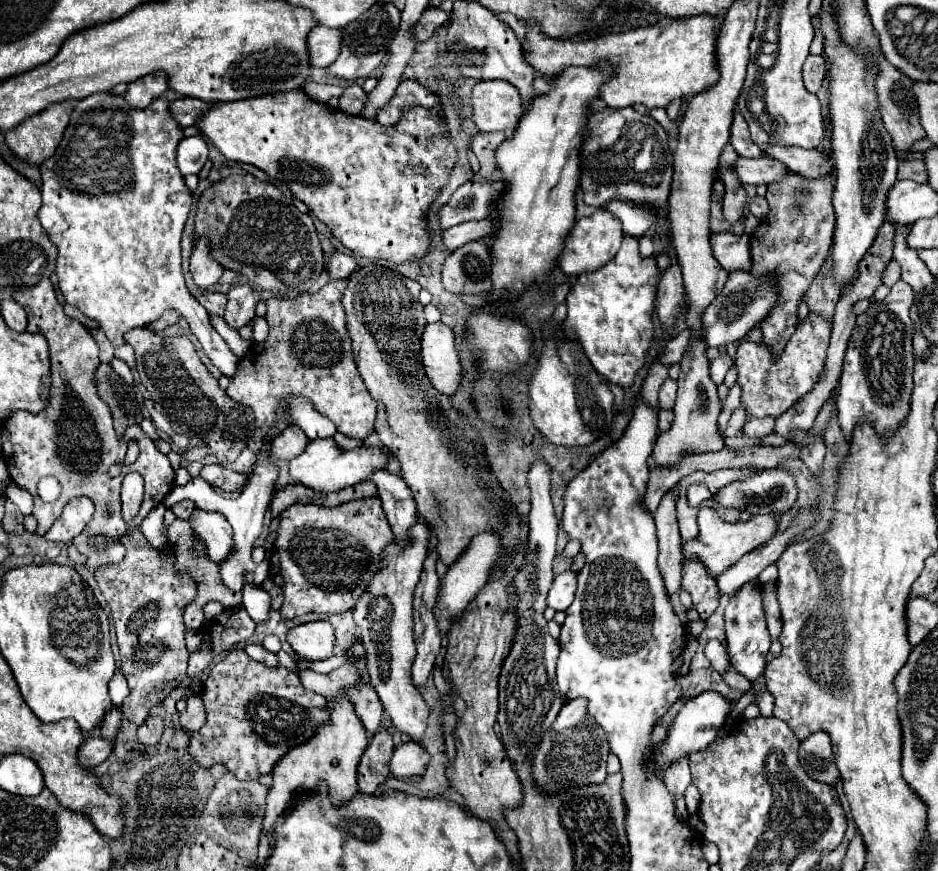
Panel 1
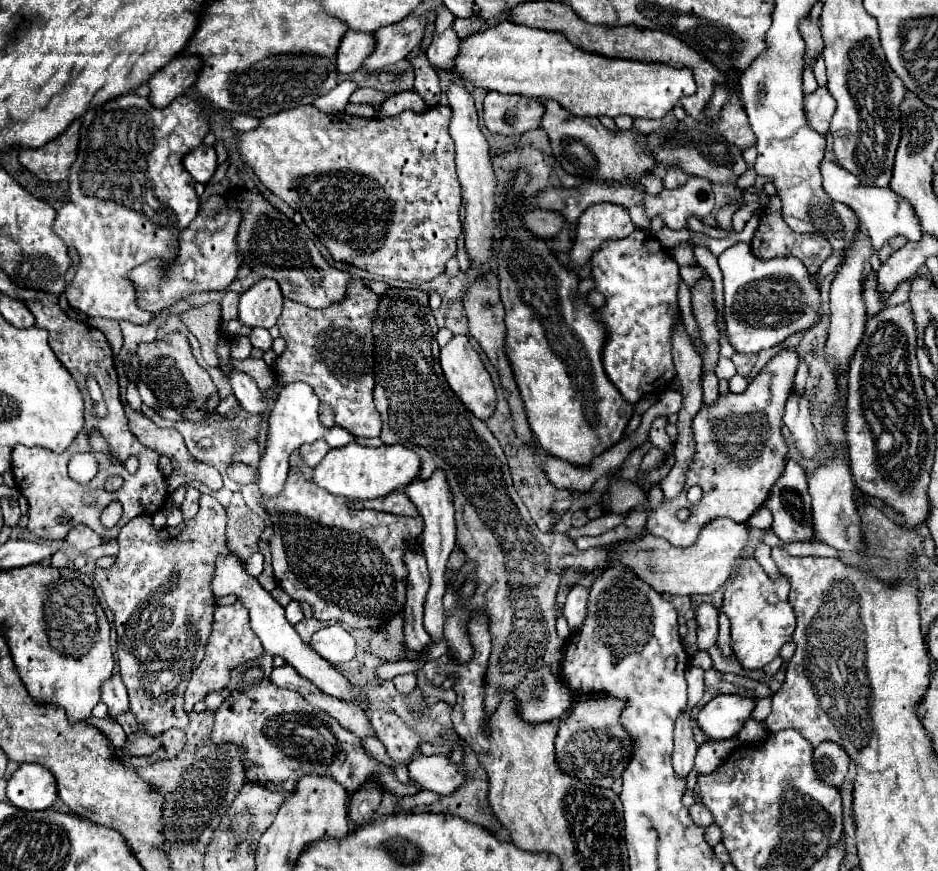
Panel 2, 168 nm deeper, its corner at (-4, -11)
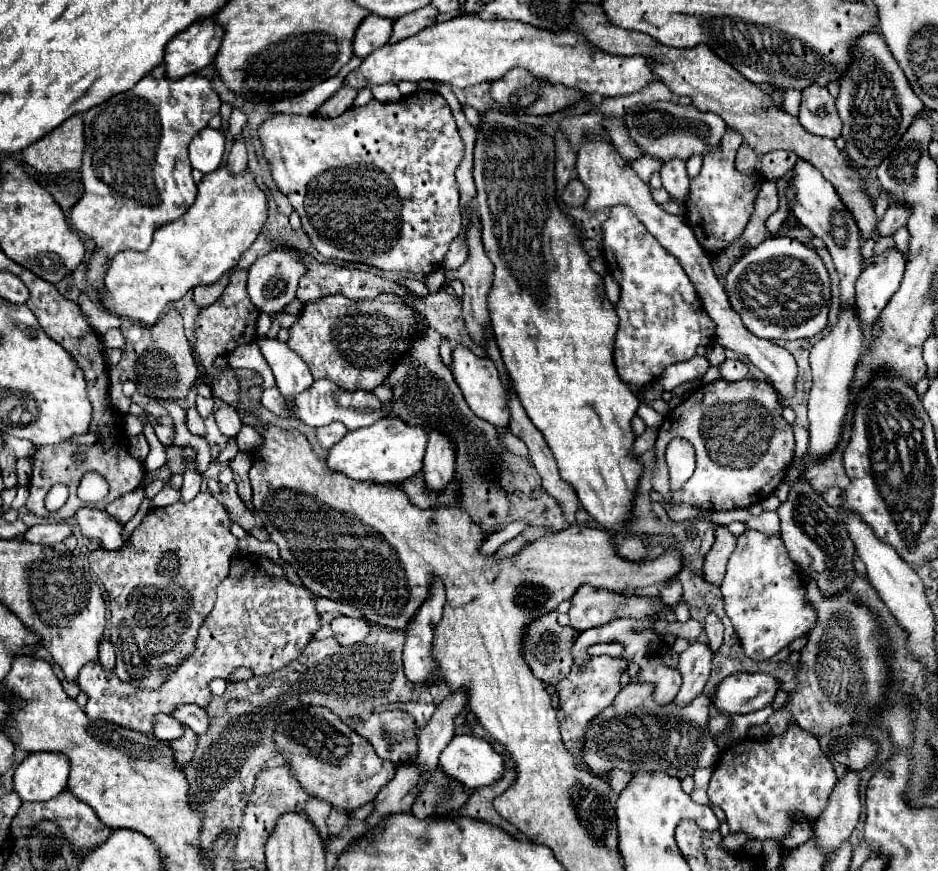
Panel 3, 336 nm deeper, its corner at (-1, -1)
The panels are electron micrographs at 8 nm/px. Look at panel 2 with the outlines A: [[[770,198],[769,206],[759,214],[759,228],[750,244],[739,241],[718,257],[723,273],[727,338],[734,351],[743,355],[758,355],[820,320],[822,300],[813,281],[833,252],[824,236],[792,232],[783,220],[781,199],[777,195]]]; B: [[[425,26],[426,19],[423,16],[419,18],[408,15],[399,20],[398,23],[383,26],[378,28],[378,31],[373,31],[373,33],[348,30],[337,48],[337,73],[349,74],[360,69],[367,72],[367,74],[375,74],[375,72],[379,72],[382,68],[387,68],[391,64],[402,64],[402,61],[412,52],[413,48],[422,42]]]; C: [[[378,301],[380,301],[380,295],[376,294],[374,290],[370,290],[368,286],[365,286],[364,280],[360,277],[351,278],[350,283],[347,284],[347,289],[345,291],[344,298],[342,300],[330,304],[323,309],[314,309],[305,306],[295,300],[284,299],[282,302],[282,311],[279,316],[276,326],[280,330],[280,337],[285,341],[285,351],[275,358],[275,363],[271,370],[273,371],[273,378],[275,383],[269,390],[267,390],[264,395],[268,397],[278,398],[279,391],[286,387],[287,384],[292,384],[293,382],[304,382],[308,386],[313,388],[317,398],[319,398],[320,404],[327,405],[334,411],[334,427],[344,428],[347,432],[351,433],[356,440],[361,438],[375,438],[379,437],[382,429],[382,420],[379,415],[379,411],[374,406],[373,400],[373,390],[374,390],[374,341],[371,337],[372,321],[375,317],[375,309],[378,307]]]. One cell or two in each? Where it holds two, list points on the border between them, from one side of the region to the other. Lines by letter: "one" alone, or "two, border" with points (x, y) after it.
A: two, border (750, 244), (751, 251), (764, 260), (792, 254), (813, 277)
B: two, border (373, 33), (374, 46), (362, 60), (360, 68)
C: one

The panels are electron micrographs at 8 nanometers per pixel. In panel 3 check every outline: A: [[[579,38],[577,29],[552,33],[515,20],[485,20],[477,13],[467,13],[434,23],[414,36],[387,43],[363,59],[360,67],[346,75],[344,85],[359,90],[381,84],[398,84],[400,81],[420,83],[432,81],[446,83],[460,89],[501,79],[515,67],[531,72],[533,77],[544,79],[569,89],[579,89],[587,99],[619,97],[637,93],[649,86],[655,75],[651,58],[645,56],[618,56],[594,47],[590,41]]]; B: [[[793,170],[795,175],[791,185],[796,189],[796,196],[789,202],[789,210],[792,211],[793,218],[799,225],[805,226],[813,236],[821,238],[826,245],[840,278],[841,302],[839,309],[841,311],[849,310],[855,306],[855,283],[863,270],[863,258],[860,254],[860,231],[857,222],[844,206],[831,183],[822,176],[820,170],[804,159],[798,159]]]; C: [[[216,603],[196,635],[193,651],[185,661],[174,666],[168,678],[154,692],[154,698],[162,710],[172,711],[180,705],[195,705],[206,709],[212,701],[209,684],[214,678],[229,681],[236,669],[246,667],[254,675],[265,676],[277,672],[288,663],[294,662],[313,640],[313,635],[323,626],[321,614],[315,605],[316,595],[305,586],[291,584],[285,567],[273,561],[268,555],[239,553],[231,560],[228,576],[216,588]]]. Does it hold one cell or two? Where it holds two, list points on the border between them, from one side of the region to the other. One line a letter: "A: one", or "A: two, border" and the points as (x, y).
A: one
B: one
C: one

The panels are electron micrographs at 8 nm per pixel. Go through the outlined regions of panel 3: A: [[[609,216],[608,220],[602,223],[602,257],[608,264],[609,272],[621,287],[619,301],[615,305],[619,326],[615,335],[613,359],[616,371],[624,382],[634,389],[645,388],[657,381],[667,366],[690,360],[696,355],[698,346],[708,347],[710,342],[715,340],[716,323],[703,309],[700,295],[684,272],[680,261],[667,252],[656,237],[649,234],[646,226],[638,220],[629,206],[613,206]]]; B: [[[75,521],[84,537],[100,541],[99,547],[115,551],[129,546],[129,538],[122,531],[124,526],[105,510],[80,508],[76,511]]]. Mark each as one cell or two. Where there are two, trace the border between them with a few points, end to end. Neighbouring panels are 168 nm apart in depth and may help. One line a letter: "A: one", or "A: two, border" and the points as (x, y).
A: one
B: one

